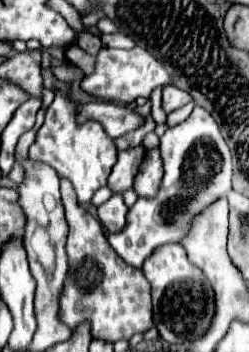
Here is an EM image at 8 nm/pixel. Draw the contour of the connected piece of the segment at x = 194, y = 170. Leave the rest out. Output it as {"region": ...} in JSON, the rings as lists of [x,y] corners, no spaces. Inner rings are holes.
{"region":[[[195,106],[185,122],[167,128],[167,134],[161,136],[159,150],[165,176],[157,198],[139,198],[127,214],[125,228],[117,234],[109,234],[109,244],[113,250],[133,268],[141,268],[143,260],[157,246],[179,242],[187,232],[193,216],[231,190],[231,152],[219,132],[217,122],[205,108]],[[201,140],[207,142],[209,150],[203,150]]]}

